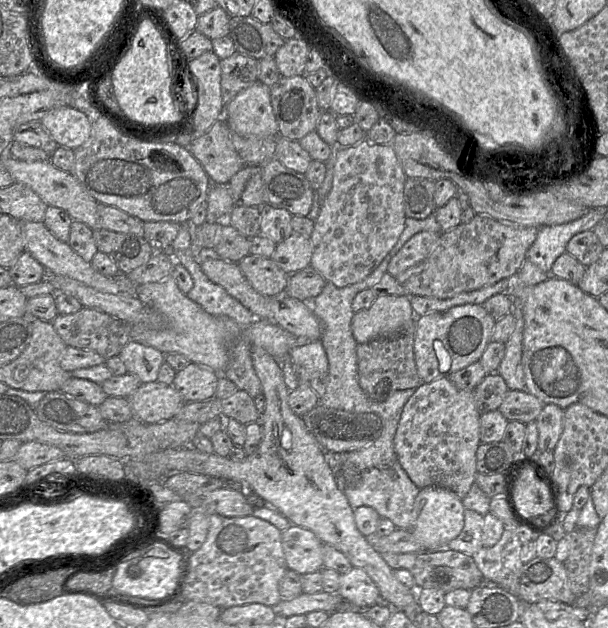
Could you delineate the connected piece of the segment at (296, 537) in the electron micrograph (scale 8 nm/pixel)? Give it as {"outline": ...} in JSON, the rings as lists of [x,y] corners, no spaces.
{"outline":[[[291,523],[281,532],[281,541],[288,569],[300,575],[322,569],[323,543],[312,531]]]}

